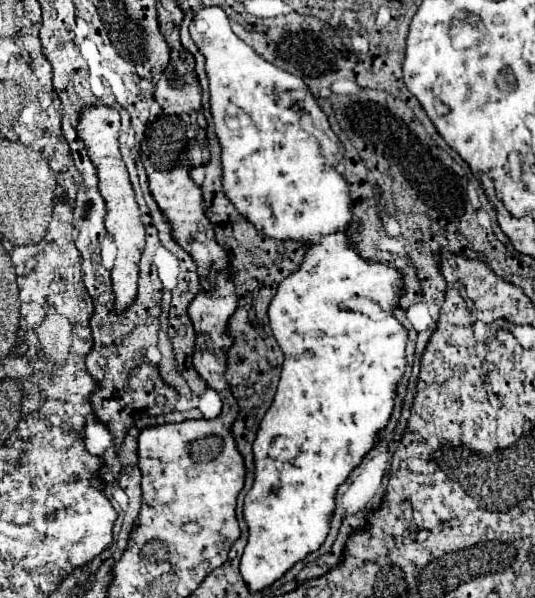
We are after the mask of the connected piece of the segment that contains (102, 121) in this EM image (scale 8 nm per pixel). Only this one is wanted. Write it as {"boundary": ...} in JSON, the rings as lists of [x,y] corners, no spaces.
{"boundary":[[[86,105],[78,115],[76,131],[80,141],[84,143],[90,161],[98,171],[98,189],[106,201],[104,227],[118,245],[118,257],[112,267],[112,291],[114,291],[114,311],[120,315],[132,307],[138,295],[138,261],[144,249],[144,225],[140,221],[140,209],[134,199],[134,189],[130,185],[126,165],[118,151],[120,115],[114,107],[108,105]]]}

